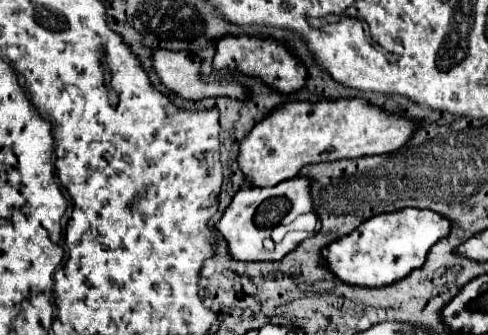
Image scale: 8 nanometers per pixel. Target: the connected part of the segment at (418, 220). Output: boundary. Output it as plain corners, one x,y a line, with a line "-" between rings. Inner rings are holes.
403,208
399,212
377,214
365,220
351,234
335,240
323,250
323,258
329,270
339,276
345,284
353,286
389,286
409,276
413,270
425,264
427,252
435,242
445,238
451,230
451,222
433,212
419,208

